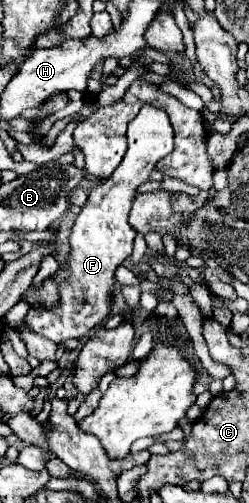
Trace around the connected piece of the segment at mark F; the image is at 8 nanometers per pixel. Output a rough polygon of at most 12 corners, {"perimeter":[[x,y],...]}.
{"perimeter":[[144,104],[111,178],[89,190],[53,274],[59,308],[25,318],[61,344],[109,314],[131,256],[137,188],[174,149],[163,108]]}

